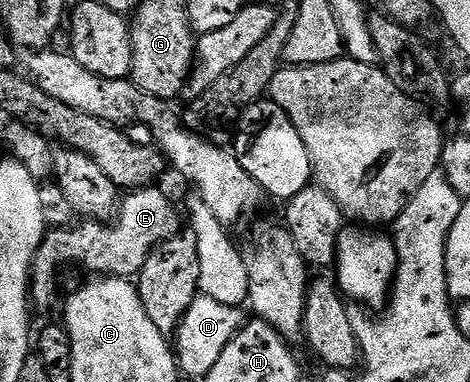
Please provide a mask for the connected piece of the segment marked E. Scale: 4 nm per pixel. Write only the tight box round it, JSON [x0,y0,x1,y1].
[31,187,183,309]

